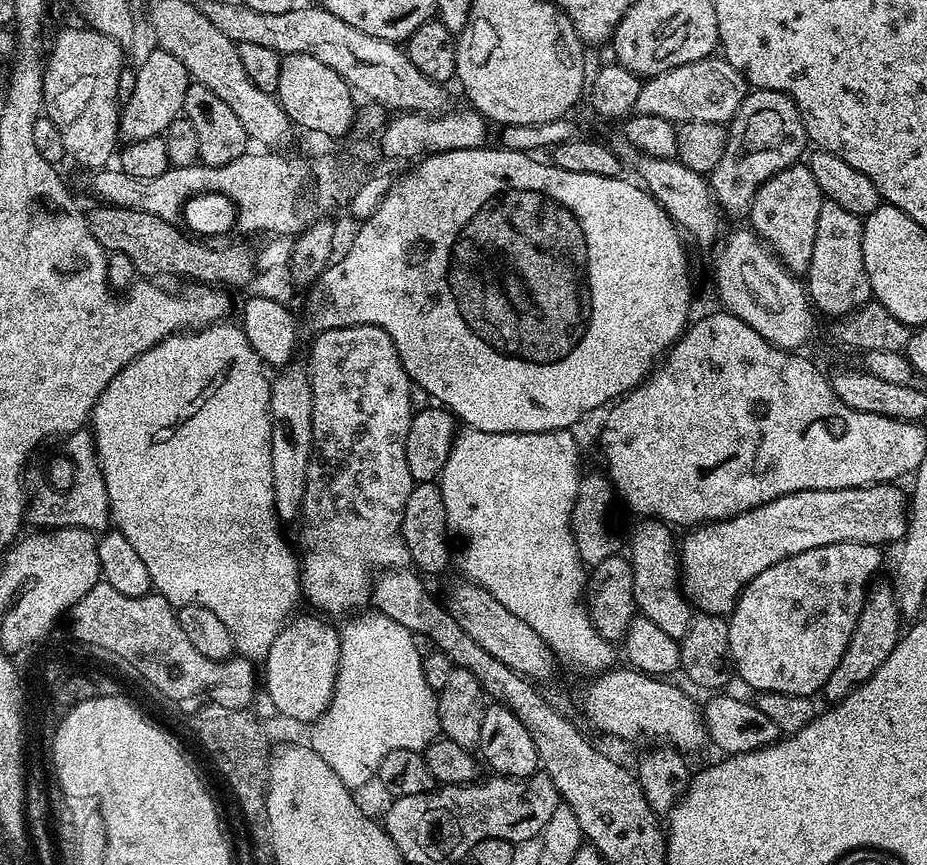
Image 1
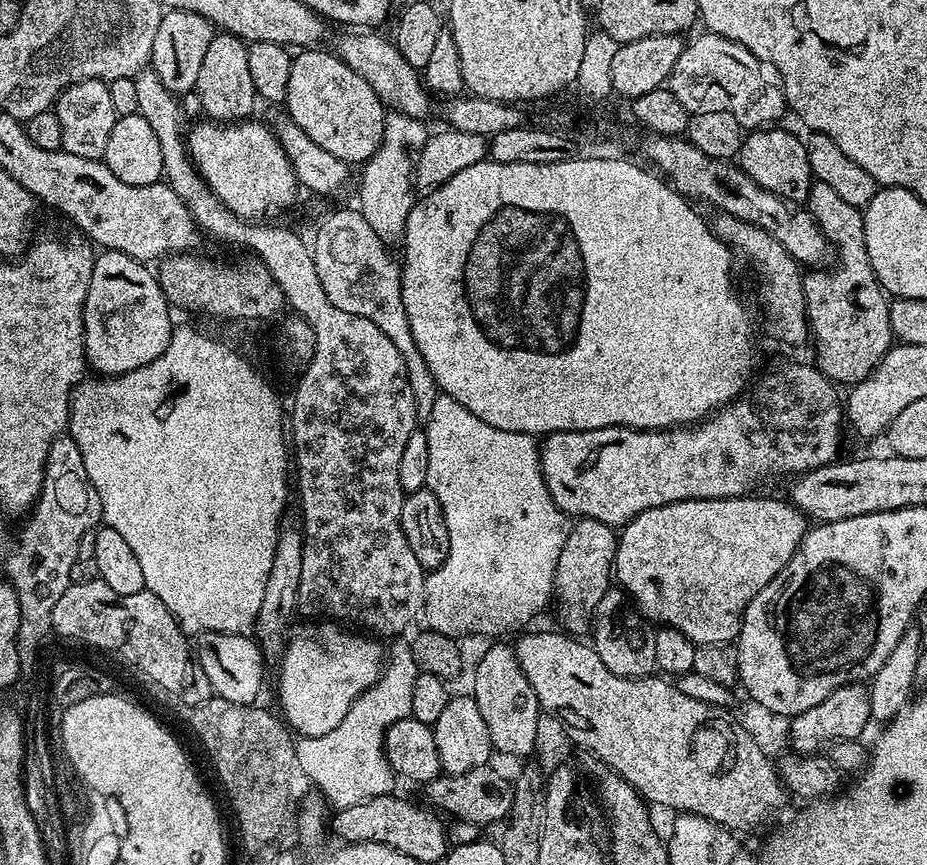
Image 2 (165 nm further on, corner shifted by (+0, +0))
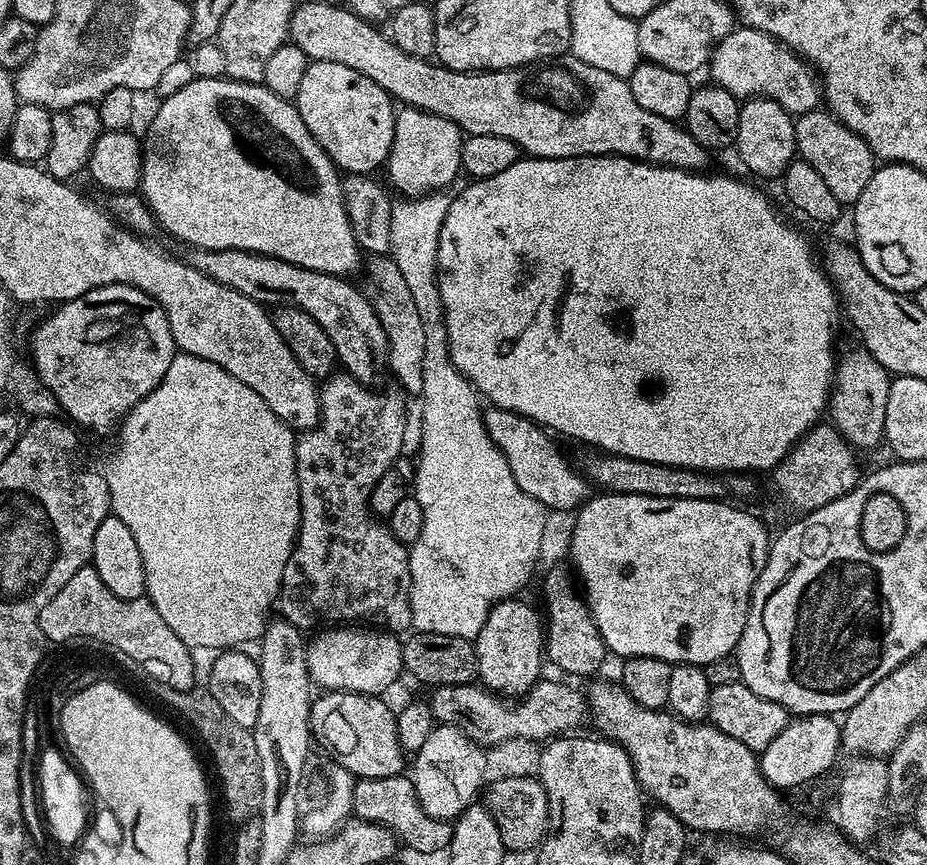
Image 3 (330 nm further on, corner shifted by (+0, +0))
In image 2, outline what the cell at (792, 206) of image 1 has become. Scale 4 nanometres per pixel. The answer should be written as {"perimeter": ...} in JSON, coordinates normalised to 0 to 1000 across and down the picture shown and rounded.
{"perimeter":[[[828,146],[823,150],[811,150],[798,163],[796,192],[813,210],[836,227],[843,227],[851,234],[867,234],[872,230],[878,205],[874,197],[872,169],[866,161],[862,162],[854,153],[841,146]]]}

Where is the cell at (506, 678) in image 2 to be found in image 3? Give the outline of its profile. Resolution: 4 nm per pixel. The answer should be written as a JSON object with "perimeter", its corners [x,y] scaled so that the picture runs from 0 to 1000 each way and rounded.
{"perimeter":[[[562,691],[538,694],[532,698],[520,728],[512,738],[513,764],[516,765],[516,786],[528,800],[545,807],[563,807],[584,785],[583,771],[588,771],[589,755],[587,751],[588,723],[581,706],[577,708],[567,695]]]}

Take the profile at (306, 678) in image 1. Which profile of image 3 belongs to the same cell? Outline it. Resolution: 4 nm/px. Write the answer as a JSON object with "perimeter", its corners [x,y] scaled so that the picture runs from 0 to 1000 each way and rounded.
{"perimeter":[[[354,724],[338,735],[330,745],[330,765],[342,797],[405,805],[414,802],[436,777],[436,747],[422,731],[396,724]]]}

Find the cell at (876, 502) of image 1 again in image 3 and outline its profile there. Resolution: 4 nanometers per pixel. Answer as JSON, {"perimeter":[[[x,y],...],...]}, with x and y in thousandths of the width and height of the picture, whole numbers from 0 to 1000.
{"perimeter":[[[653,569],[635,572],[634,577],[620,588],[621,602],[617,606],[617,652],[628,681],[630,697],[634,704],[645,733],[652,739],[653,750],[668,761],[696,758],[707,763],[717,763],[726,768],[762,769],[771,763],[789,760],[793,755],[796,742],[800,738],[800,728],[805,724],[807,692],[811,690],[811,679],[822,664],[828,649],[828,630],[831,615],[824,612],[824,606],[816,597],[793,587],[790,582],[775,578],[750,578],[749,576],[706,576],[693,571],[671,571],[670,569]]]}

